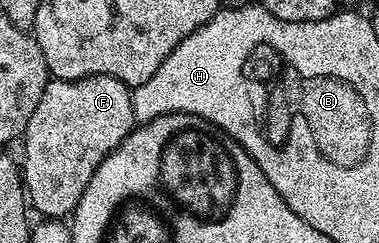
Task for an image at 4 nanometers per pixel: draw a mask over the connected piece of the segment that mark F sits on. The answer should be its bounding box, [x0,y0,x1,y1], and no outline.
[21,75,137,218]

